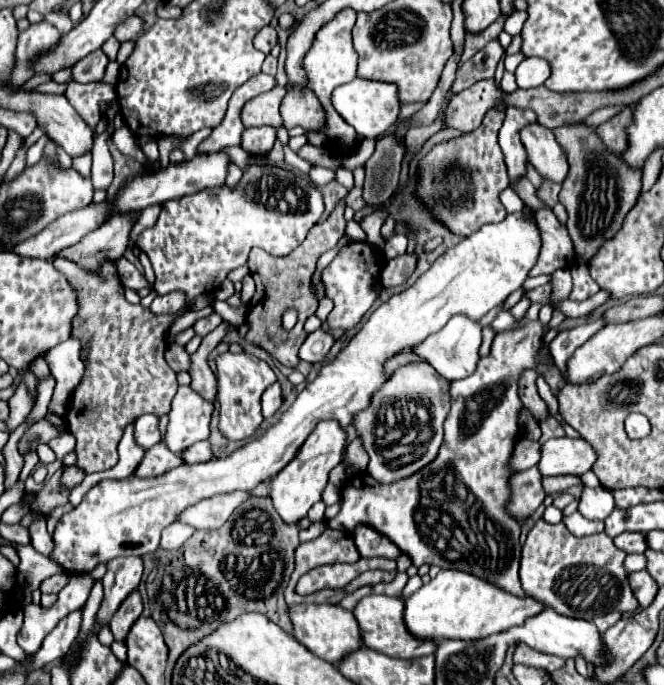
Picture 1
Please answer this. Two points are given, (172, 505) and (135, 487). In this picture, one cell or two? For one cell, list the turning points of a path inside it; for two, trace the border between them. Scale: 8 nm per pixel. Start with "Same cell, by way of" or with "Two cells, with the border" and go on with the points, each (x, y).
Same cell, by way of (157, 484)

